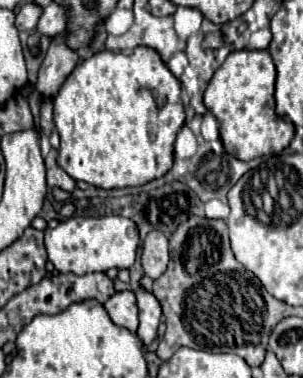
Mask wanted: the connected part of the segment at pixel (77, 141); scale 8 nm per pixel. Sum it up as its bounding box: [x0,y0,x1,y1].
[53,46,185,190]

